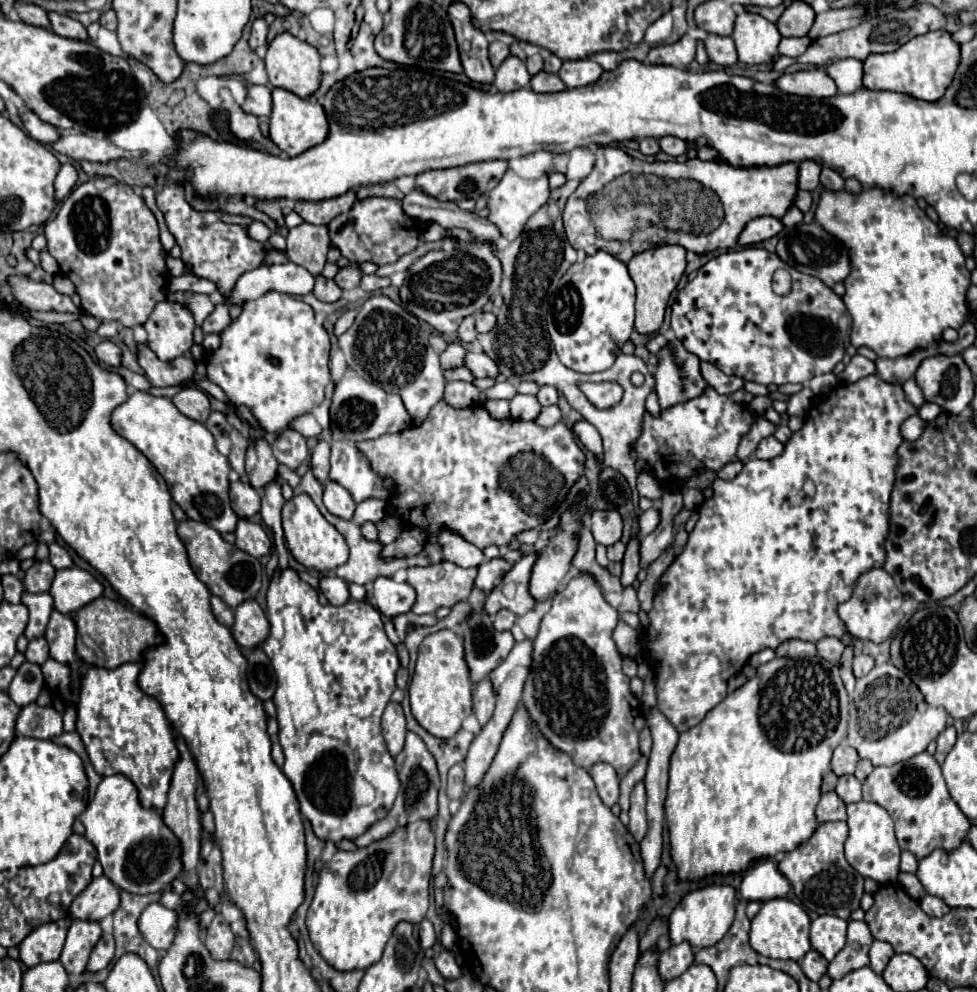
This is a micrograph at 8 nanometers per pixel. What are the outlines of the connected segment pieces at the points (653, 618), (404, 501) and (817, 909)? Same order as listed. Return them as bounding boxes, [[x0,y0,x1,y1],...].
[[643,376,917,732],[357,400,585,550],[779,822,863,920]]

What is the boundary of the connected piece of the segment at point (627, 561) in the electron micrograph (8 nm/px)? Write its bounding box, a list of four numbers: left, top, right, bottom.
[621,536,641,586]

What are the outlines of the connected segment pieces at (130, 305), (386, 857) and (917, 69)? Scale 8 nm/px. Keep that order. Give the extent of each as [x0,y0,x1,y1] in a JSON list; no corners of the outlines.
[[43,176,165,326],[307,820,435,970],[863,30,959,102]]

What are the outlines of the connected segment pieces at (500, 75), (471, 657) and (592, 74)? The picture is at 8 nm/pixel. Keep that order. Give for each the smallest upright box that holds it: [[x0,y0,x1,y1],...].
[[495,56,529,92],[461,610,515,684],[559,58,603,88]]

